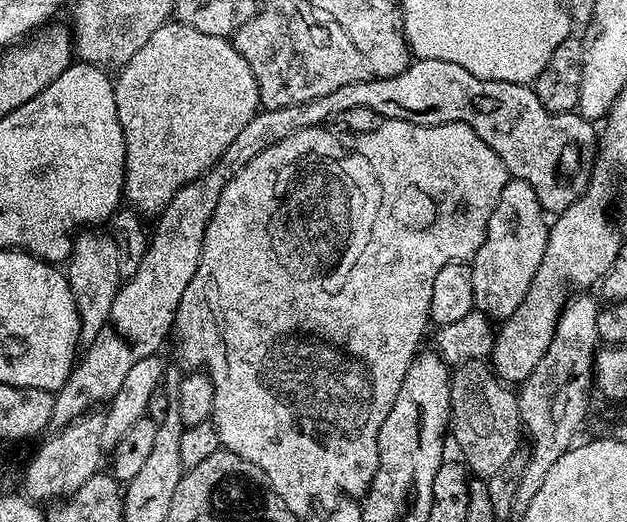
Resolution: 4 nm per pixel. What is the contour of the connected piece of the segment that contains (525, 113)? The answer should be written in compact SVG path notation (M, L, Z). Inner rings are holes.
M415 59L408 65L401 75L392 77L372 77L370 81L361 83L349 83L345 87L337 87L337 91L329 91L329 95L321 95L312 101L306 101L304 105L290 105L280 109L263 109L256 113L245 128L225 147L221 159L213 163L197 179L185 183L173 199L154 218L155 230L150 230L145 259L141 259L141 267L137 267L137 275L126 278L120 284L117 291L117 299L113 299L113 311L109 311L109 319L105 327L82 350L81 356L76 360L69 379L55 393L55 410L51 416L51 425L56 430L64 429L69 423L73 423L78 417L92 412L96 407L109 403L113 395L121 387L125 375L136 363L146 357L156 356L160 352L163 340L172 336L175 327L177 307L181 303L181 295L185 295L185 287L189 287L189 279L199 266L203 240L205 239L205 227L217 207L217 199L221 199L221 191L261 151L273 147L273 143L281 143L289 135L293 135L302 129L308 129L314 125L323 125L330 119L338 118L341 111L349 111L349 107L369 107L377 111L389 121L408 121L409 123L421 123L422 125L440 125L441 123L465 123L473 127L473 131L495 152L497 159L505 163L508 174L514 180L529 183L533 192L541 203L544 211L551 215L565 212L570 205L577 203L577 199L587 189L591 182L591 169L595 166L595 154L597 152L597 129L592 122L587 121L577 111L573 113L550 113L541 107L541 99L537 99L534 88L530 84L514 81L490 81L465 71L458 63L445 63L445 59Z

